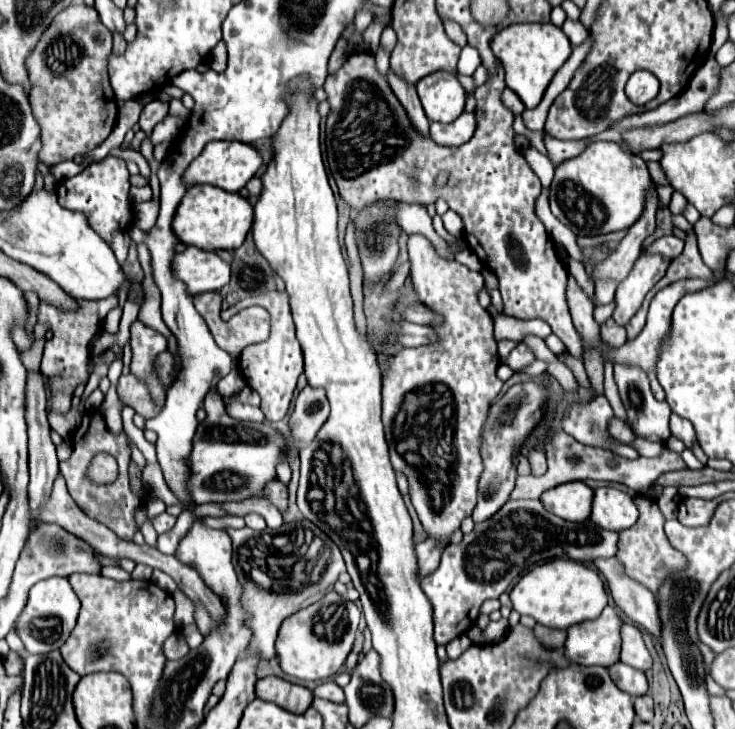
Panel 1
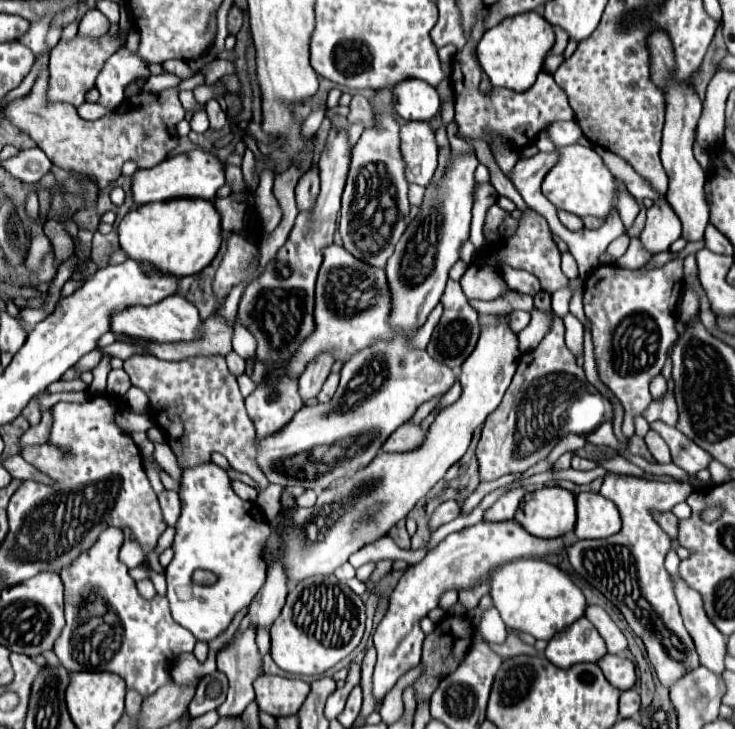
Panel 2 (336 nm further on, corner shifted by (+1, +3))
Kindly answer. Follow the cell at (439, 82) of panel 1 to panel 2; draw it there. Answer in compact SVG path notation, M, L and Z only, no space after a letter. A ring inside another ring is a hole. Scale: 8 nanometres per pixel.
M401 80L393 86L395 112L405 120L429 120L439 112L437 90L423 80Z

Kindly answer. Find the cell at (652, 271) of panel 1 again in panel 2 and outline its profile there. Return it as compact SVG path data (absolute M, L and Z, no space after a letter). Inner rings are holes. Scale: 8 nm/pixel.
M667 200L653 202L651 208L647 208L647 224L639 236L643 246L651 254L659 254L669 250L671 242L675 242L681 236L681 222L673 214Z

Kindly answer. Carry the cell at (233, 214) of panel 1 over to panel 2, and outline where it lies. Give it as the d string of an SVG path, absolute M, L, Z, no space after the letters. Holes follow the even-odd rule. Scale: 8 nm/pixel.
M201 198L165 200L133 208L129 214L123 216L117 232L119 232L121 250L127 254L127 258L137 260L143 266L143 270L147 272L157 270L161 274L171 274L171 276L193 276L201 272L215 258L221 246L221 216L211 200L201 200Z

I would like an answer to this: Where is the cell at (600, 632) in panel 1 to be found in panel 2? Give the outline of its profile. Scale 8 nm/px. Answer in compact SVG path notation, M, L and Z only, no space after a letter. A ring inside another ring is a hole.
M585 616L555 634L545 648L547 660L559 668L571 668L579 662L597 662L605 652L603 638Z

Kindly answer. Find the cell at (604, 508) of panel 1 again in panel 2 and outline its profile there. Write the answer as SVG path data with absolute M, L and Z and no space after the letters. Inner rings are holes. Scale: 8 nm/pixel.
M583 492L577 494L577 522L573 534L583 538L605 538L613 536L621 528L617 506L601 494Z

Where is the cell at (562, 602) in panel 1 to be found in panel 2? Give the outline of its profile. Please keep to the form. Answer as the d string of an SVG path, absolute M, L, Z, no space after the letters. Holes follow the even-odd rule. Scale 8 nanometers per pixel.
M523 558L497 566L489 574L487 584L491 588L489 594L493 598L493 606L499 610L507 628L527 632L537 640L551 640L555 632L571 626L587 608L583 592L565 572L545 560Z

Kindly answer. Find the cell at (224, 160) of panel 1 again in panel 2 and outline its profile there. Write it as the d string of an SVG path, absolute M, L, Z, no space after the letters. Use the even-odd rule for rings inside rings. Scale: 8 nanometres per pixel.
M193 150L187 154L177 154L173 158L163 160L161 164L149 170L137 170L133 174L131 194L137 206L159 202L159 200L173 200L173 198L205 198L213 200L217 190L225 184L225 168L223 164L209 152Z

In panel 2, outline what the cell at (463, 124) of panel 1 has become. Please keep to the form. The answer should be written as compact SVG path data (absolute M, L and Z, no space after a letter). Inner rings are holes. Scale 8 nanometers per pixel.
M407 122L401 128L401 158L405 162L405 178L409 184L427 186L437 170L437 146L435 132L427 122Z

